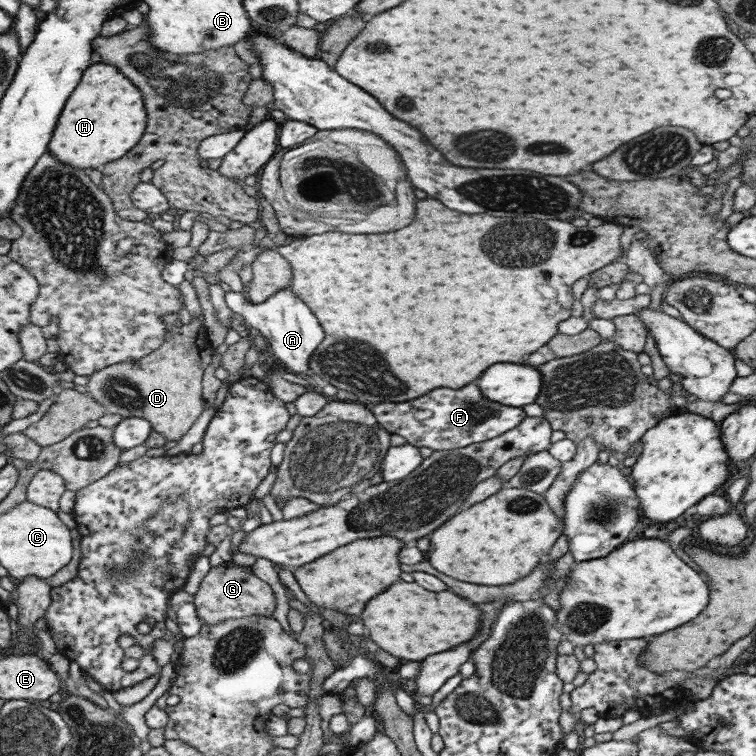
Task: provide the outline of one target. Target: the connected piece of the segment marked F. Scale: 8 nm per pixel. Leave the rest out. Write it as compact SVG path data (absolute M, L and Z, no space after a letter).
M467 384L457 390L437 388L415 400L375 404L370 411L380 427L390 435L397 434L411 446L426 446L433 451L463 448L495 438L515 428L525 418L522 407L503 406L481 397L476 384Z

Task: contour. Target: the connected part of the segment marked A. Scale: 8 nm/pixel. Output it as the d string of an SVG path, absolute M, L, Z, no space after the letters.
M289 288L275 292L261 304L241 302L241 298L240 293L225 292L224 303L233 314L237 313L245 319L253 333L261 335L266 340L273 356L284 364L289 372L310 381L309 358L325 334L317 324L317 320L313 318L313 313L307 308L307 304L303 304L303 300L299 300L295 292L291 292Z

